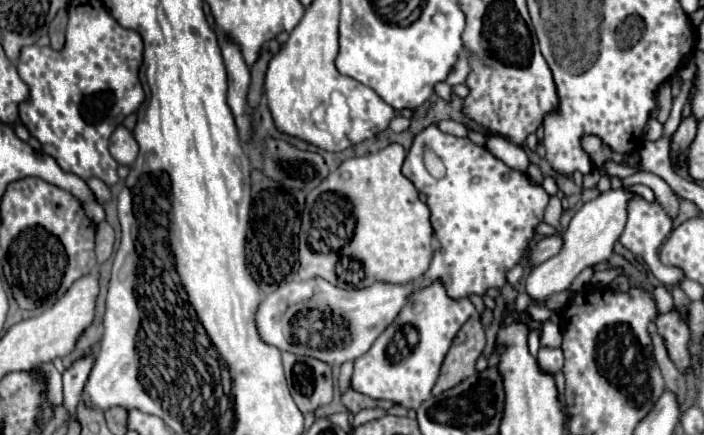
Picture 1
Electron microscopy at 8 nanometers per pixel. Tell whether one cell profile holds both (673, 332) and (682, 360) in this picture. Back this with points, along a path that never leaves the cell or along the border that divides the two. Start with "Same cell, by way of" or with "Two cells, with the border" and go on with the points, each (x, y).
Same cell, by way of (677, 346)

